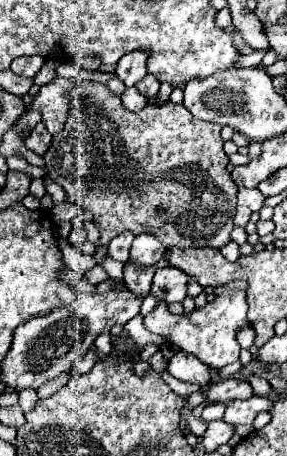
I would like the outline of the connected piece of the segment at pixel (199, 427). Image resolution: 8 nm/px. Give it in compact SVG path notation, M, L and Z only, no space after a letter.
M185 405L180 411L181 418L185 419L189 425L190 431L198 437L202 437L206 428L208 426L207 422L202 421L199 418L196 418L191 413L191 410Z

